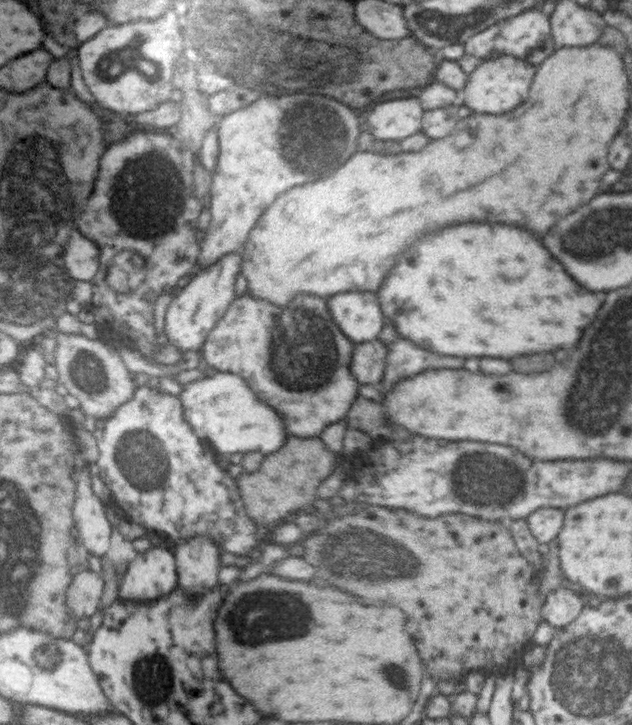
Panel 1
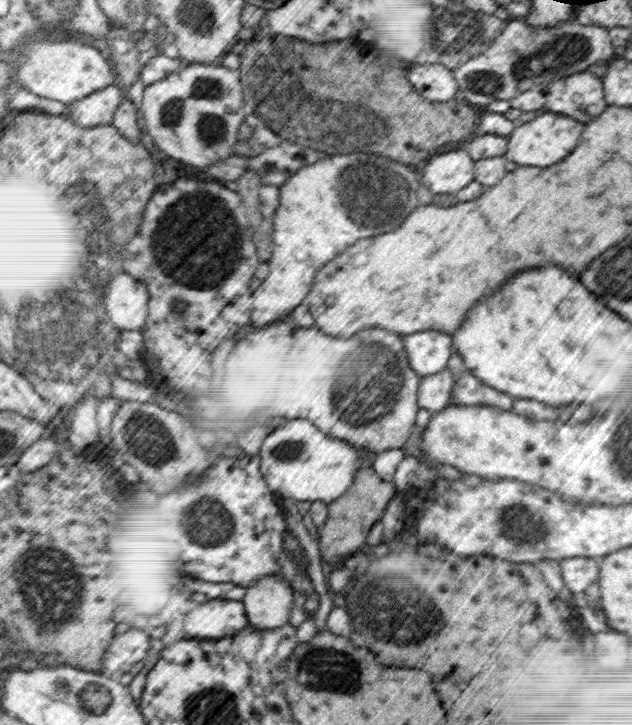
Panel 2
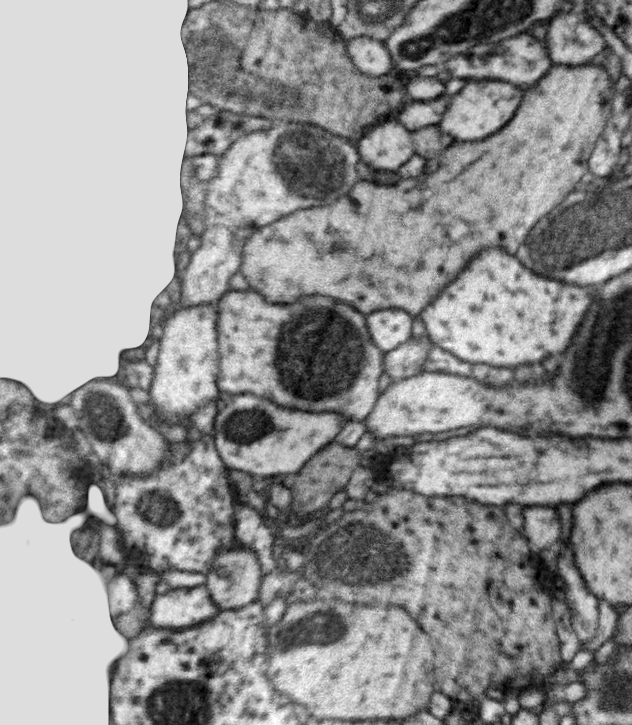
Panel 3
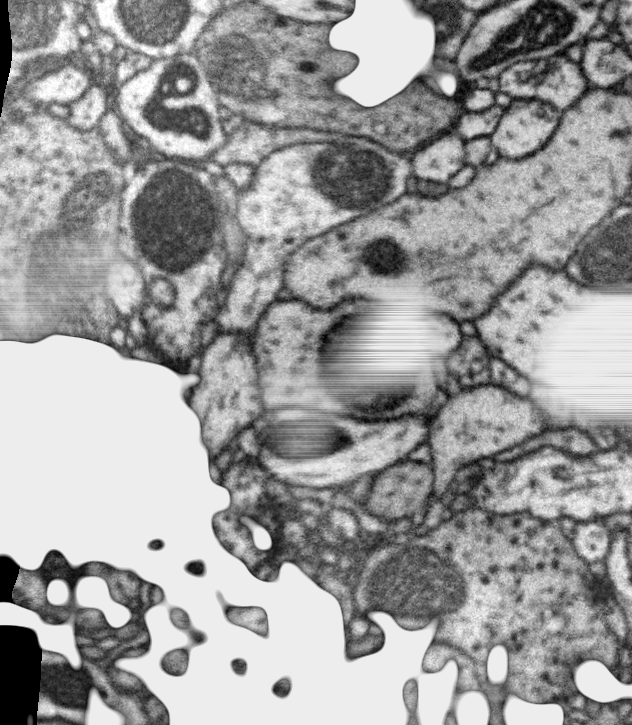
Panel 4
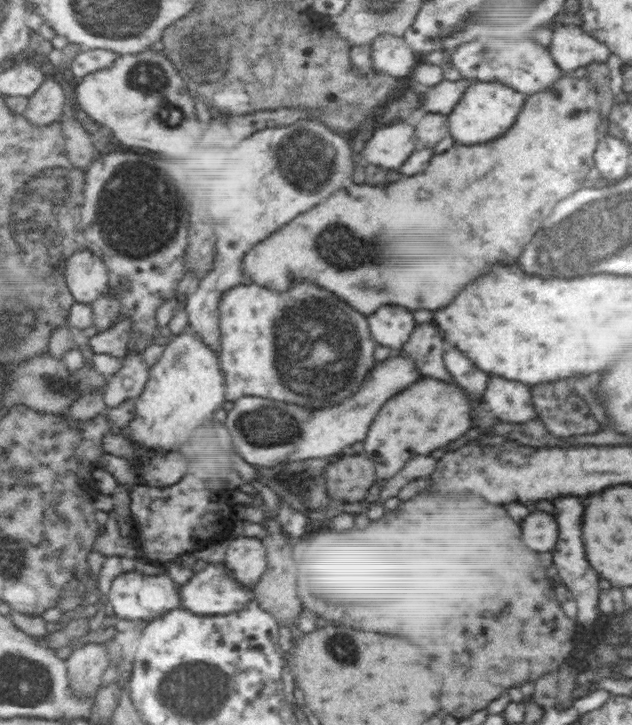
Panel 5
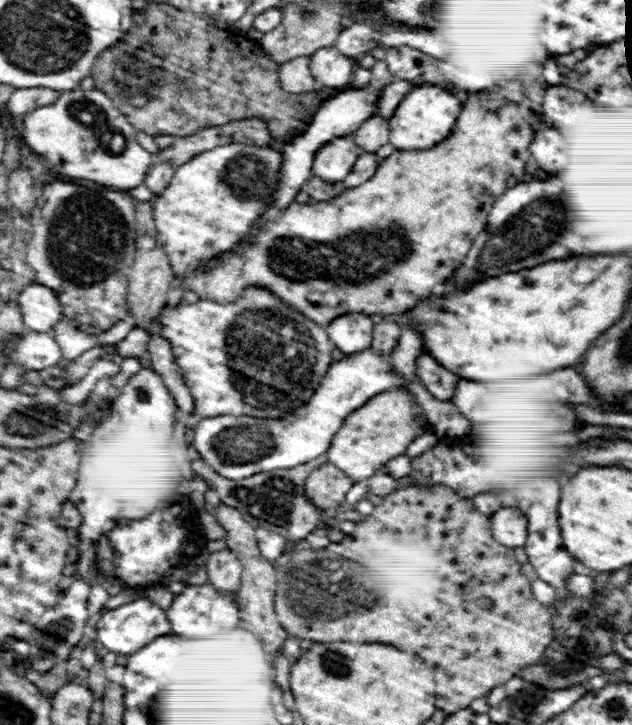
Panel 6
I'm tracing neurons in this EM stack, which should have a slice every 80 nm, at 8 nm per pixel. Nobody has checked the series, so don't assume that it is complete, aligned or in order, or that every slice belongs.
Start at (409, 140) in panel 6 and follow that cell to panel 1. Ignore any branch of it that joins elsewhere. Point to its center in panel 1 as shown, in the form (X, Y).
(497, 86)

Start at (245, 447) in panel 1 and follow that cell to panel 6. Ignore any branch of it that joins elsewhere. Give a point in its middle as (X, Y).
(237, 447)

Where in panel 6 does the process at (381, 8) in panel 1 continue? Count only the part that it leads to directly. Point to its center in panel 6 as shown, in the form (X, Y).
(330, 67)

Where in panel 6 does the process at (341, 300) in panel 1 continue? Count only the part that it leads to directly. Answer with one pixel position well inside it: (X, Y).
(351, 333)

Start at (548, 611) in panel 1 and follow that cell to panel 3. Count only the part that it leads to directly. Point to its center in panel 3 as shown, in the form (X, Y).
(585, 611)

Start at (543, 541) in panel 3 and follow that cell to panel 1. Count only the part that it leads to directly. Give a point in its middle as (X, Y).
(545, 526)

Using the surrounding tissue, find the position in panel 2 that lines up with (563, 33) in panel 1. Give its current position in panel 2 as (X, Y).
(614, 88)

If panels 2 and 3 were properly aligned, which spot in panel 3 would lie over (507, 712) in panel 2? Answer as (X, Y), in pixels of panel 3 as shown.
(487, 664)

